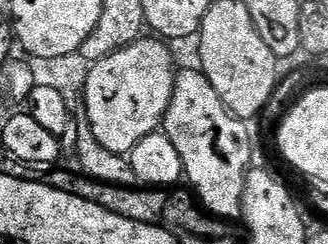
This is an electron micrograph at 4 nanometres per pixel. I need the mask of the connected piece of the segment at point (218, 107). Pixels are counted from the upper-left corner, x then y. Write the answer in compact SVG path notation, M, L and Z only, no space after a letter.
M182 68L178 72L171 103L165 112L163 132L171 139L175 151L179 151L179 159L185 168L184 180L190 181L188 184L198 201L215 217L242 216L245 174L254 164L249 128L246 122L233 116L219 95L215 95L215 87L211 87L200 68Z

